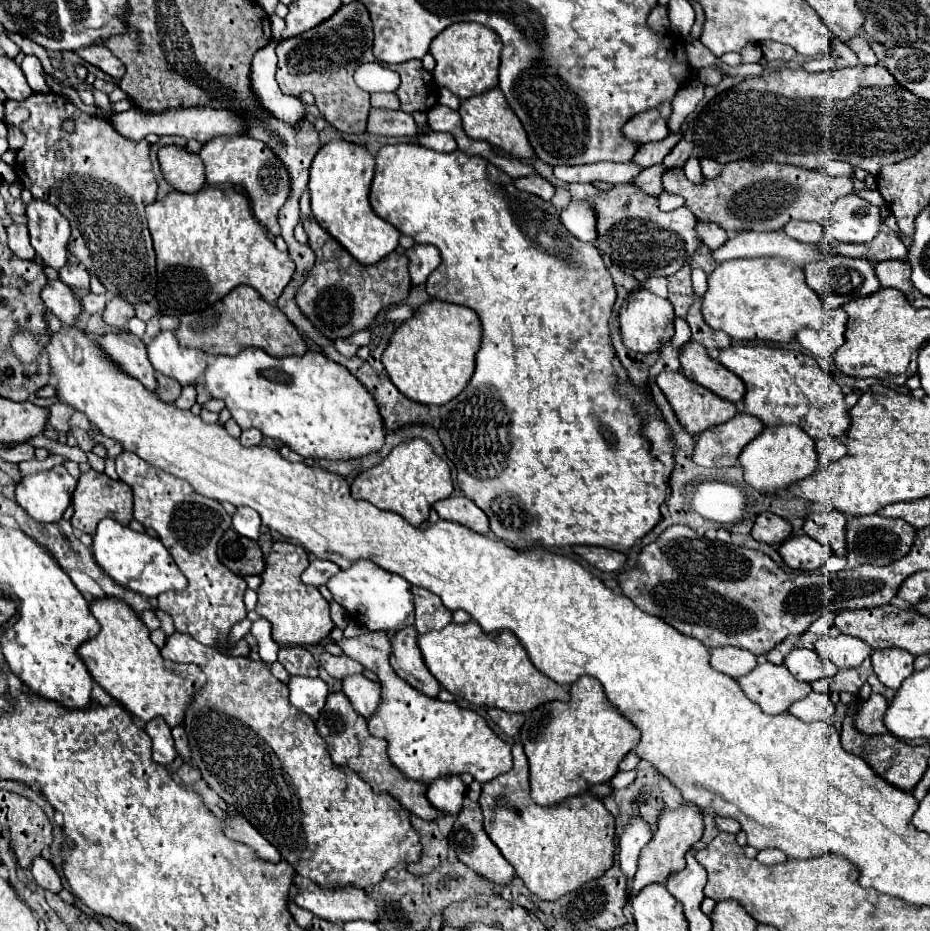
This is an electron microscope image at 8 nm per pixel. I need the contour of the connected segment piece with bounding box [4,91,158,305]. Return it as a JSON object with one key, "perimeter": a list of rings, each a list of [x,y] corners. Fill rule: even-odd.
{"perimeter":[[[32,93],[22,101],[4,103],[4,121],[14,125],[26,137],[22,149],[16,151],[14,171],[22,187],[26,187],[34,199],[58,205],[58,209],[68,217],[72,235],[68,241],[68,251],[78,257],[78,261],[100,279],[106,291],[122,297],[124,301],[136,305],[142,301],[154,299],[156,287],[156,265],[152,237],[148,231],[148,221],[144,207],[156,199],[158,183],[152,173],[150,145],[142,141],[132,141],[122,137],[114,125],[104,117],[90,117],[80,111],[70,99],[58,93]],[[64,121],[74,121],[74,131],[68,133],[62,129]]]}

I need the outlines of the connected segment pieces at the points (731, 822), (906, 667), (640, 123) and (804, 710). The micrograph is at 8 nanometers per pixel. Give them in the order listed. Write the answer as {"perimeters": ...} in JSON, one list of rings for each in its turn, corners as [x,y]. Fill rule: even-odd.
{"perimeters":[[[[716,817],[716,825],[720,831],[728,831],[728,833],[740,831],[740,823],[736,819],[730,819],[730,817]]],[[[880,649],[872,653],[872,667],[878,679],[892,689],[900,689],[902,681],[912,675],[914,655],[906,653],[904,649]]],[[[648,111],[648,113],[640,113],[636,117],[632,117],[622,133],[624,137],[632,139],[632,143],[636,145],[644,145],[644,143],[650,143],[650,119],[664,119],[658,111]]],[[[812,691],[808,697],[794,701],[788,713],[792,713],[794,717],[802,721],[828,721],[830,723],[835,713],[835,704],[831,701],[830,694]]]]}

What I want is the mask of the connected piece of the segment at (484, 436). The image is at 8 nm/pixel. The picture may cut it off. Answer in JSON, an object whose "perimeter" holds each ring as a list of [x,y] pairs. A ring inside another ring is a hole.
{"perimeter":[[[414,143],[384,145],[376,153],[376,171],[370,185],[370,205],[378,217],[392,223],[402,235],[412,237],[418,245],[434,245],[440,251],[442,263],[426,281],[426,291],[432,299],[444,299],[446,303],[458,303],[478,313],[484,335],[480,351],[476,353],[476,371],[468,387],[450,403],[440,407],[440,439],[446,447],[446,455],[456,465],[456,481],[460,489],[470,497],[490,519],[490,529],[502,541],[512,543],[516,549],[530,547],[572,547],[572,545],[598,545],[612,551],[626,551],[646,533],[650,533],[660,521],[660,505],[666,499],[666,483],[662,479],[664,465],[652,457],[650,443],[640,435],[640,421],[634,409],[614,389],[614,349],[608,335],[608,319],[616,301],[616,289],[612,277],[600,259],[594,245],[582,243],[568,235],[560,223],[558,211],[536,195],[516,189],[514,179],[504,171],[498,171],[482,157],[468,157],[462,151],[438,153]]]}

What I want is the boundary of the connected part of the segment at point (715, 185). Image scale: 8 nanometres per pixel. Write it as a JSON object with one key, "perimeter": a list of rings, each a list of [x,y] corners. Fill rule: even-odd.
{"perimeter":[[[772,161],[728,163],[720,177],[706,179],[702,185],[690,183],[682,169],[668,169],[662,175],[662,183],[666,193],[682,195],[686,199],[686,207],[696,215],[698,221],[718,223],[726,231],[778,231],[794,219],[822,223],[828,217],[828,207],[836,199],[854,191],[854,185],[848,177],[830,177],[824,173]]]}

